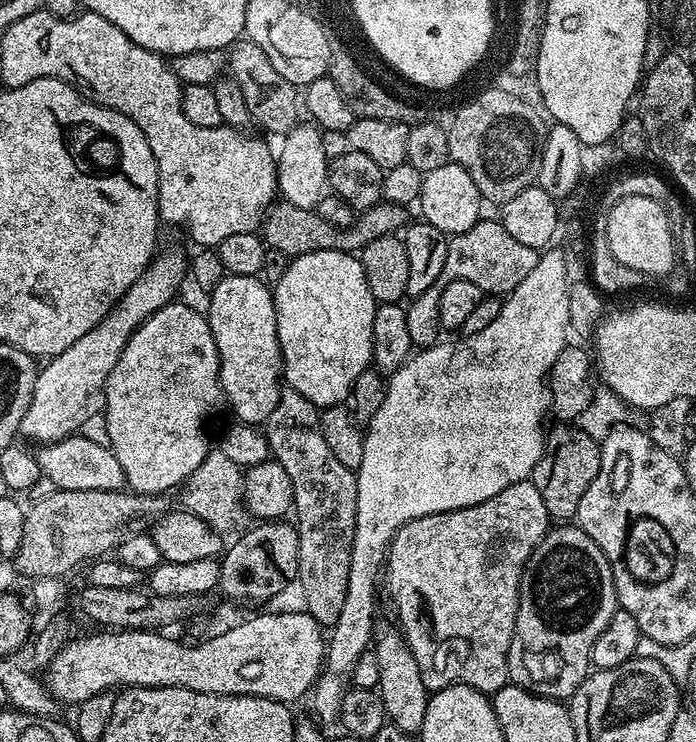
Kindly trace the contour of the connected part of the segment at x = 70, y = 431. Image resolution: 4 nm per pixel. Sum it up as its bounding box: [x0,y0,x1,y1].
[19,252,186,446]

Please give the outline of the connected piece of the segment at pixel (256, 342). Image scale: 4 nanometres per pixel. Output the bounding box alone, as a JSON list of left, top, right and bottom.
[206,274,282,425]

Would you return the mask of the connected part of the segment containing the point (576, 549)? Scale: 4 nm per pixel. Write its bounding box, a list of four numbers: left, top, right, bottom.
[508,526,618,701]

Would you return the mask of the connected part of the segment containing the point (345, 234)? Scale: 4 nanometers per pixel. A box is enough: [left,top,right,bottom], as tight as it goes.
[262,202,405,258]

